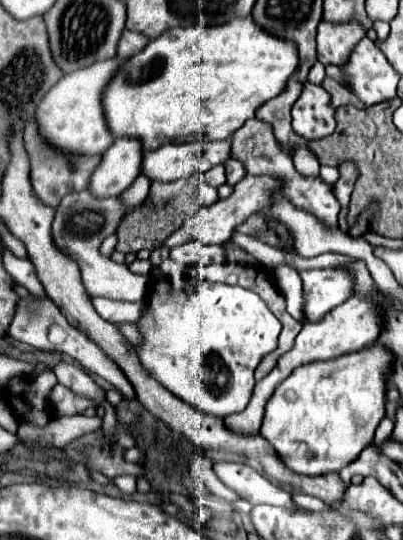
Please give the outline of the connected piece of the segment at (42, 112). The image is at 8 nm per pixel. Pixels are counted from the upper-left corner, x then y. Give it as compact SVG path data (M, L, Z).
M120 57L104 59L102 63L92 63L90 67L82 67L78 71L64 75L44 95L42 103L38 105L36 123L38 123L40 135L62 151L74 151L74 153L84 153L84 155L104 153L110 147L110 143L114 143L114 135L106 125L102 95L122 63L124 59Z

